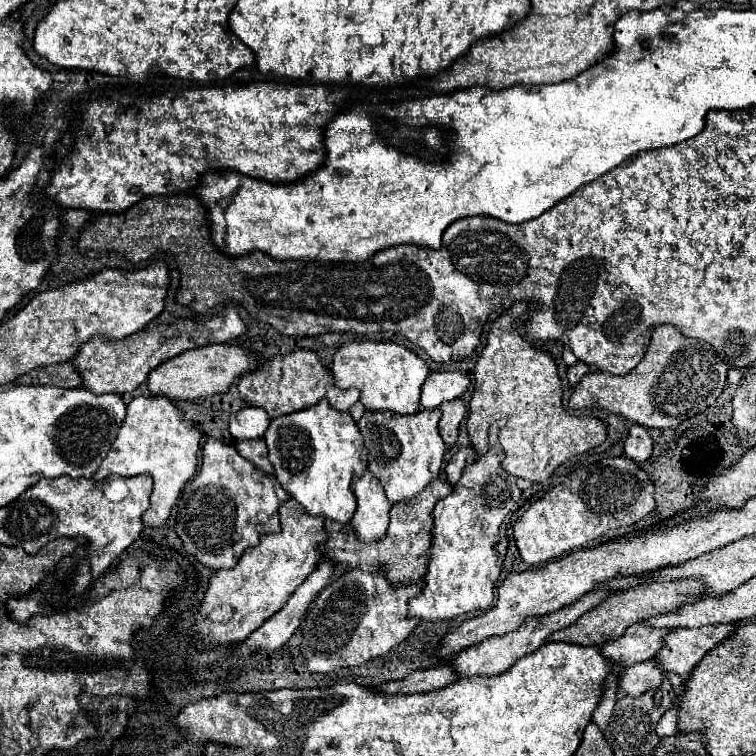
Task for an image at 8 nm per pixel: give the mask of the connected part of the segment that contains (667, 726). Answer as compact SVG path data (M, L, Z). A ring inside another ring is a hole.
M674 704L674 712L666 712L666 716L660 718L660 722L658 722L658 726L656 726L656 734L658 734L660 738L678 732L678 726L676 726L676 708L678 708L678 706Z

